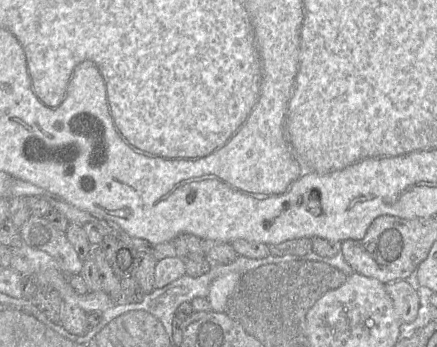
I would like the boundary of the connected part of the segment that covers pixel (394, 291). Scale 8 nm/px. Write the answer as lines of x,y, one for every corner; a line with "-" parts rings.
398,280
385,284
385,289
403,325
411,324
418,316
420,291
411,280

